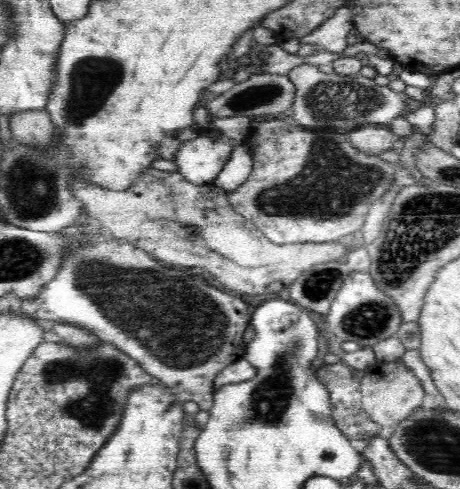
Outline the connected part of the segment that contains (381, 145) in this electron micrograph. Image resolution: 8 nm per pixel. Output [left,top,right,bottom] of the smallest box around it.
[348,123,394,155]

